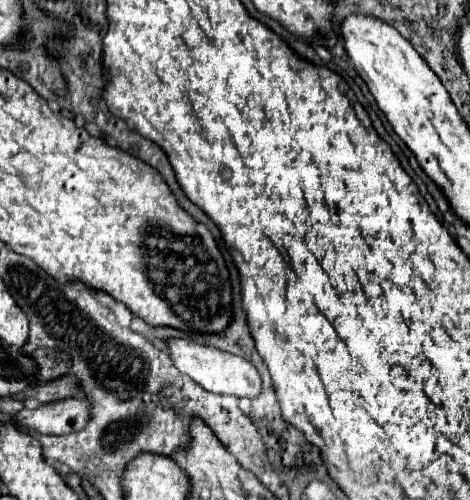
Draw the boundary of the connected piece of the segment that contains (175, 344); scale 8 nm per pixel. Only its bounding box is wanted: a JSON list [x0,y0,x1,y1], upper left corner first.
[168,338,262,398]

